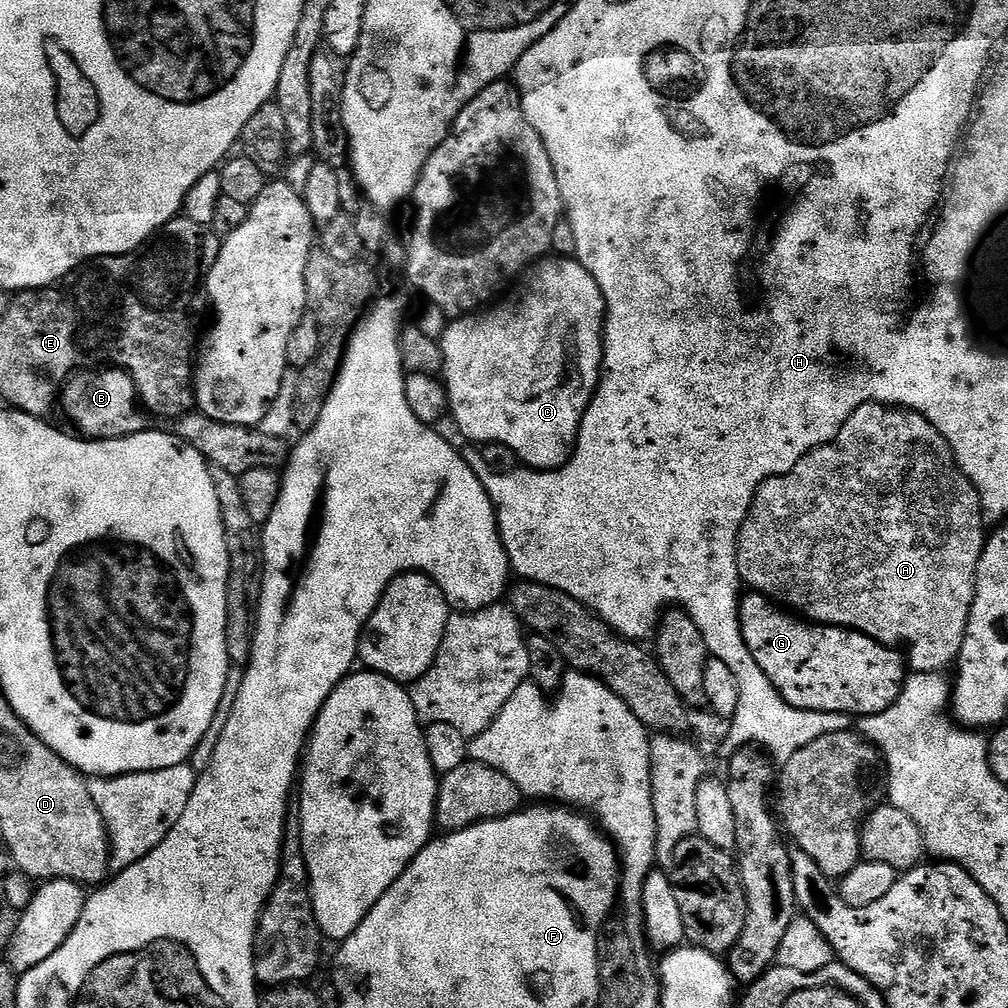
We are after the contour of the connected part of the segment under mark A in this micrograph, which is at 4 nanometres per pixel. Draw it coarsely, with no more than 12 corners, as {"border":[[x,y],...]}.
{"border":[[922,413],[762,482],[740,578],[957,663],[986,517]]}

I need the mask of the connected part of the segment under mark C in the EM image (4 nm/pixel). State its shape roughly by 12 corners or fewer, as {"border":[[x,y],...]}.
{"border":[[544,258],[442,337],[451,419],[532,470],[572,457],[602,290]]}

